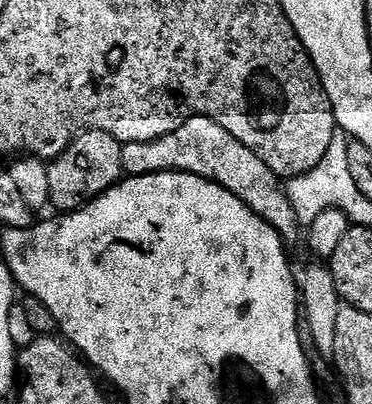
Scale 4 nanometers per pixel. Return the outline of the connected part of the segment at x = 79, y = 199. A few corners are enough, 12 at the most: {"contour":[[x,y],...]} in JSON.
{"contour":[[80,131],[48,163],[49,206],[80,210],[123,177],[122,143]]}

